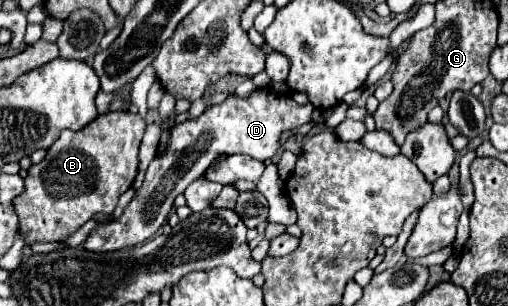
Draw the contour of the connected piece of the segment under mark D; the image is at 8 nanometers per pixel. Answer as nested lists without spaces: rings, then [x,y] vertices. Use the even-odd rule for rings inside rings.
[[[255,90],[249,98],[239,98],[231,94],[225,102],[207,108],[197,120],[187,120],[171,128],[171,140],[167,140],[167,152],[163,156],[155,156],[147,168],[145,182],[137,190],[135,198],[125,208],[123,216],[113,222],[99,226],[85,240],[87,250],[95,252],[111,252],[127,246],[143,244],[157,234],[157,230],[165,224],[169,210],[173,208],[173,200],[177,194],[209,168],[209,164],[221,154],[247,154],[255,160],[265,162],[273,158],[279,150],[279,136],[285,130],[297,130],[303,124],[311,122],[313,104],[299,106],[293,98],[275,94],[269,90]]]

